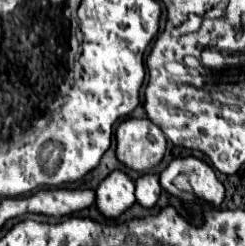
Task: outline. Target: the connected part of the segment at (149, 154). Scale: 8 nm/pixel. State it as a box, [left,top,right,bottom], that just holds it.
[117,119,165,173]

